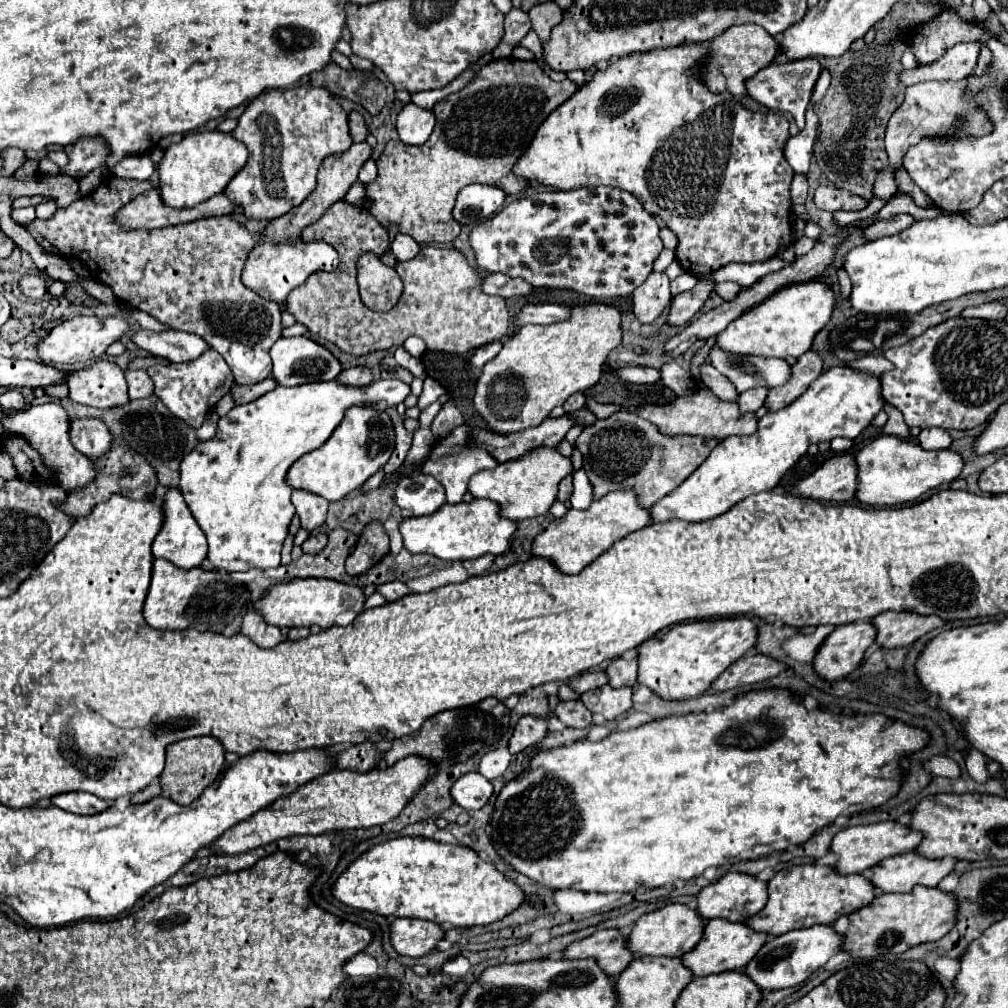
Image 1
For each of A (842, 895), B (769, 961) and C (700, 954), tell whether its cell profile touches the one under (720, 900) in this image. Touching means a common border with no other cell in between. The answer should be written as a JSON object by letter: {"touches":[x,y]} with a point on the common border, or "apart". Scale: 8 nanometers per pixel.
{"A":{"touches":[761,907]},"B":"apart","C":{"touches":[724,918]}}

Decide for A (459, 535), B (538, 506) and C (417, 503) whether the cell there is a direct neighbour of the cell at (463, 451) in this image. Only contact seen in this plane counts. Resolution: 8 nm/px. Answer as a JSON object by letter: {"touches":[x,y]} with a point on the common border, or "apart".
{"A":{"touches":[454,503]},"B":{"touches":[477,472]},"C":{"touches":[435,480]}}

